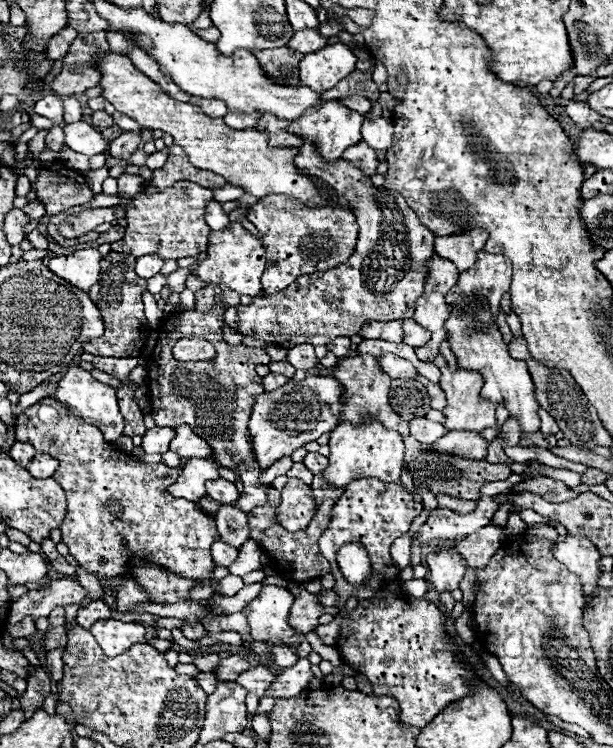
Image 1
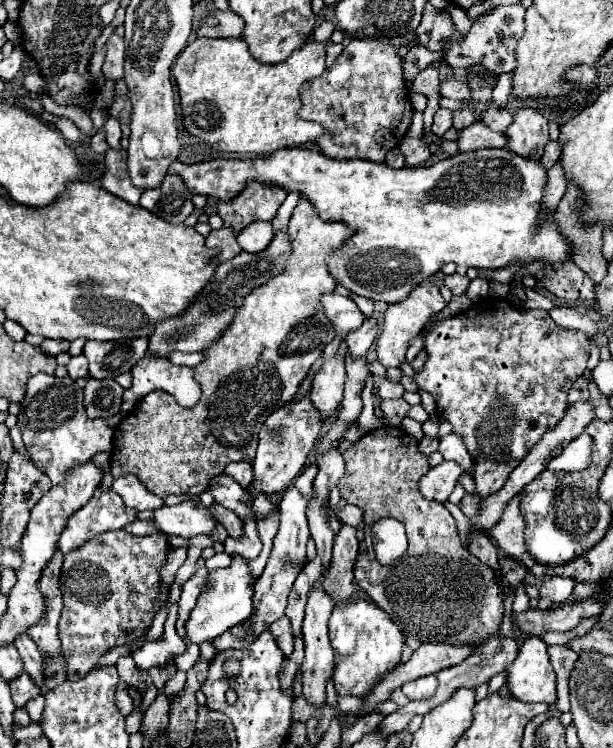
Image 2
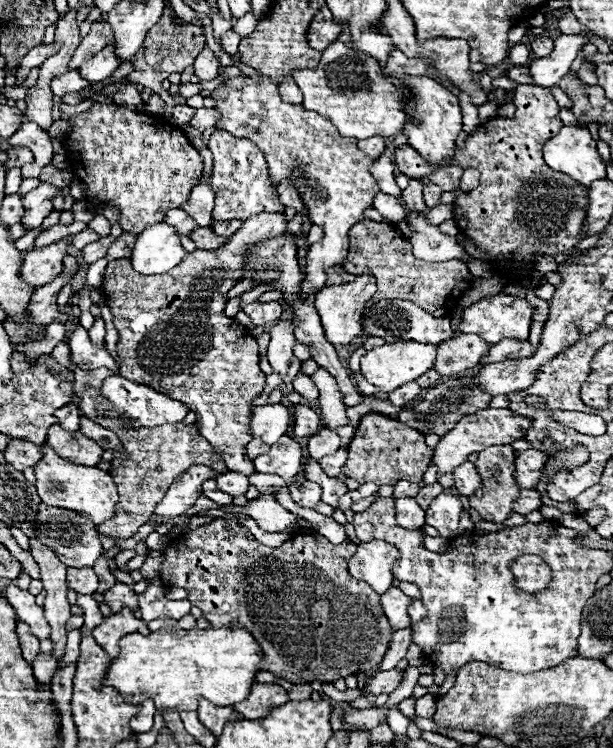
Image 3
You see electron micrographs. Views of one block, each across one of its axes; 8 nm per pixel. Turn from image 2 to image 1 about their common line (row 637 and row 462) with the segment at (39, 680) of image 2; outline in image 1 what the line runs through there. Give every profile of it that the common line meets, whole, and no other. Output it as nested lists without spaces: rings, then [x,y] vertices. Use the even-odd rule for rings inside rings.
[[[16,442],[8,454],[10,454],[18,464],[28,466],[28,462],[30,462],[32,456],[34,456],[34,446],[28,444],[28,442]]]

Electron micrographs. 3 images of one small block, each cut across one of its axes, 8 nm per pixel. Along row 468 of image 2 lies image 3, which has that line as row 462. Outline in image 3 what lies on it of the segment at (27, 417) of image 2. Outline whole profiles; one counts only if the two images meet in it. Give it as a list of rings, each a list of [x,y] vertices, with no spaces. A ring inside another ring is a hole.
[[[42,446],[42,460],[38,462],[36,472],[36,488],[44,504],[56,506],[56,508],[66,508],[72,512],[78,512],[82,516],[88,516],[92,524],[98,528],[102,522],[110,520],[114,516],[116,504],[118,504],[118,492],[116,484],[112,482],[112,476],[100,468],[92,466],[78,466],[70,464],[64,458],[60,458],[50,446]]]

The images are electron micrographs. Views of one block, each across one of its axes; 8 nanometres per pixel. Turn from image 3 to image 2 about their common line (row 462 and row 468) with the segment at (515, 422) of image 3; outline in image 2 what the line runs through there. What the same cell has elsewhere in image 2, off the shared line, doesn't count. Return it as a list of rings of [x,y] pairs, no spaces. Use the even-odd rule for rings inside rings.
[[[442,462],[440,466],[430,468],[420,478],[418,488],[424,498],[444,504],[458,482],[458,476],[462,476],[462,474],[464,474],[464,470],[456,462]]]

